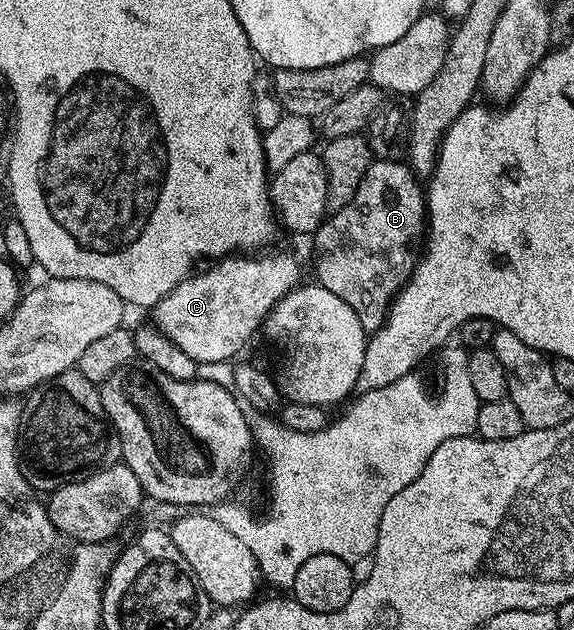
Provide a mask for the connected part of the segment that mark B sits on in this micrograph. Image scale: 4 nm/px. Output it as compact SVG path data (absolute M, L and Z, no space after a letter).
M397 158L374 159L355 198L312 233L316 283L343 298L367 334L377 332L385 327L390 304L417 265L426 235L427 192L417 173Z

